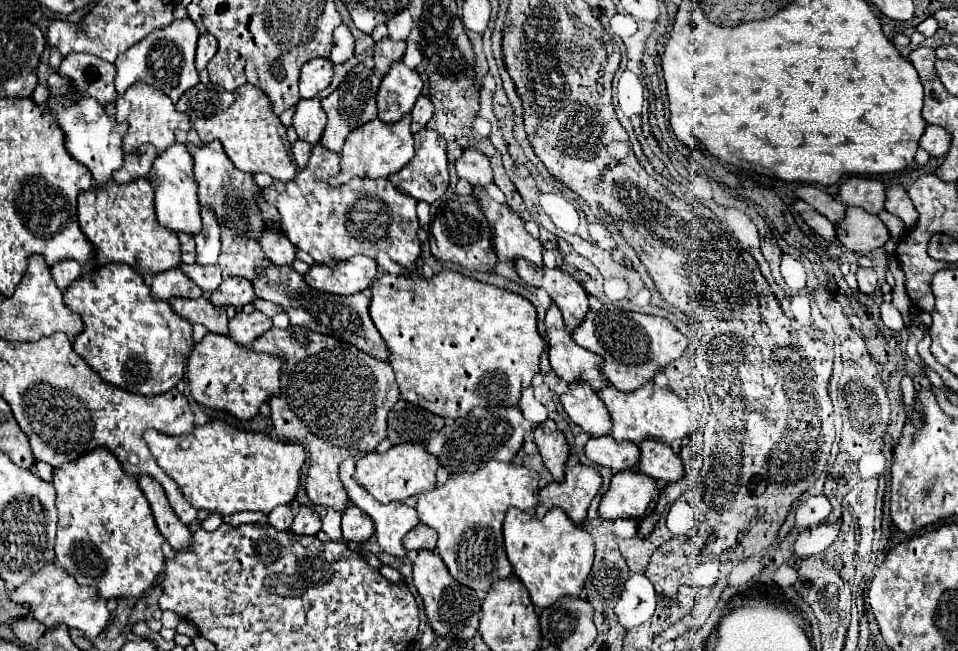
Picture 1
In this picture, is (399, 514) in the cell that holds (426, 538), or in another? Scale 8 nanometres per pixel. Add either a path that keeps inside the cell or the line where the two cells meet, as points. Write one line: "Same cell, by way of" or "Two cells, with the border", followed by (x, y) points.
Two cells, with the border (409, 554), (403, 546), (404, 535), (420, 523)

